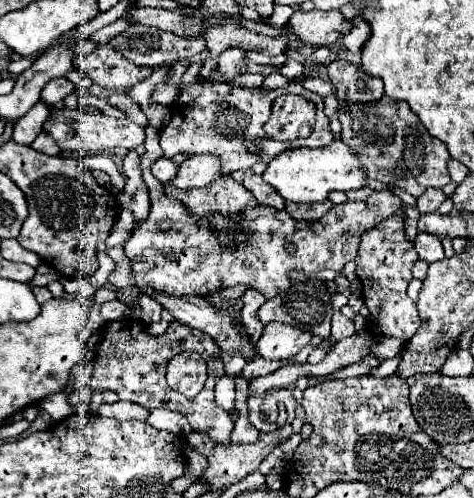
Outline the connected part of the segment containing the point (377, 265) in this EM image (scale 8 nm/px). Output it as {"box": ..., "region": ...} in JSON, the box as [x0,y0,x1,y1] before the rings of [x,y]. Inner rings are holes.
{"box":[356,213,420,341],"region":[[[396,213],[380,221],[374,229],[362,233],[360,251],[356,257],[356,275],[362,281],[362,297],[368,307],[368,331],[378,337],[396,337],[408,341],[420,327],[416,303],[408,297],[406,287],[412,281],[412,265],[418,259],[414,245],[404,235],[404,213]]]}

